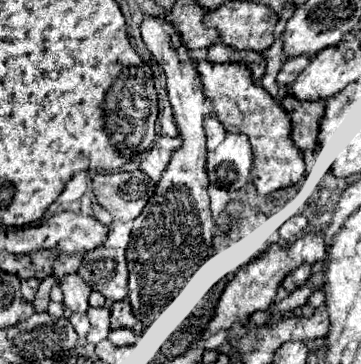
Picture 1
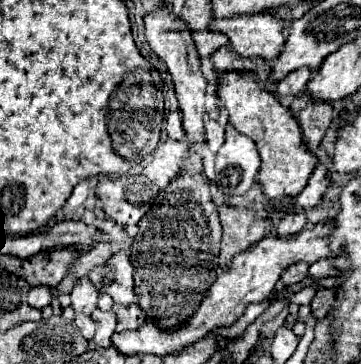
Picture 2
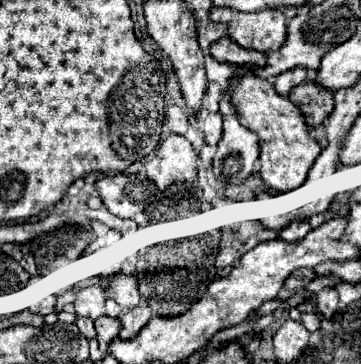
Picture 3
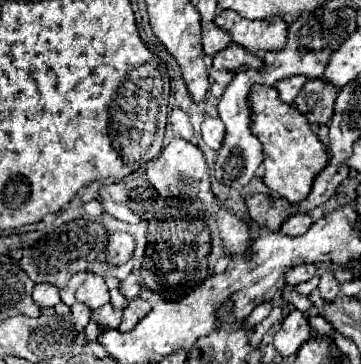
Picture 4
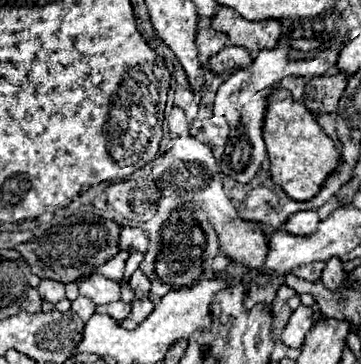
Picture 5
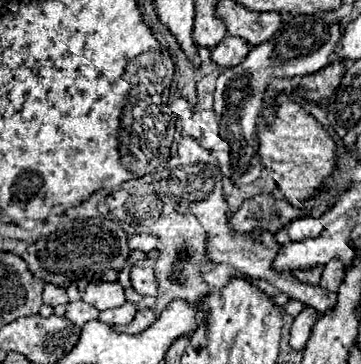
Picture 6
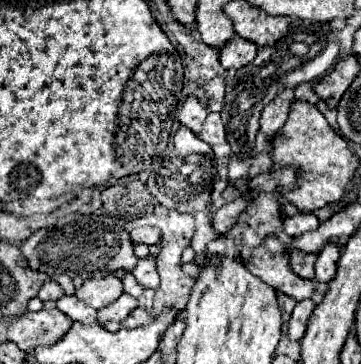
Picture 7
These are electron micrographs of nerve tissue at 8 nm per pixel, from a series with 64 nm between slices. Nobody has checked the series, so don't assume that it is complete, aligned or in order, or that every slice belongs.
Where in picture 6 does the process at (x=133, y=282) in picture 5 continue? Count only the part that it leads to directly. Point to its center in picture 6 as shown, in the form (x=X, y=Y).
(x=143, y=278)

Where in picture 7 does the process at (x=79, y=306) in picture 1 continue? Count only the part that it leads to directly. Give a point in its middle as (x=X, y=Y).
(x=97, y=293)

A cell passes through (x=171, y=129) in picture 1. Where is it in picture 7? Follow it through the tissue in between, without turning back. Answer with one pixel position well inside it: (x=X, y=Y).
(x=192, y=115)

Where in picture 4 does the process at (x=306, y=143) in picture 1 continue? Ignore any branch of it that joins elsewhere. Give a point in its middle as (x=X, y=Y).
(x=316, y=101)

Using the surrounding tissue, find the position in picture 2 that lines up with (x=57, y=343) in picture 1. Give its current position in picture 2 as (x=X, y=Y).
(x=62, y=348)

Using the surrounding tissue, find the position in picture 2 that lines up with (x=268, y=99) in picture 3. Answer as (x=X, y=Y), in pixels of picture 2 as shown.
(x=270, y=106)

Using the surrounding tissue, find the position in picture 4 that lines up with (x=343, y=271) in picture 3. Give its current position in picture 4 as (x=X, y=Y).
(x=342, y=266)

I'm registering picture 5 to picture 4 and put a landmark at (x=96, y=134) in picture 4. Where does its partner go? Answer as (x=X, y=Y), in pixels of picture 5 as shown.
(x=92, y=136)

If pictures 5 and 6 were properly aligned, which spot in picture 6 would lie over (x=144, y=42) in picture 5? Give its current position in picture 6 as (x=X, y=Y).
(x=142, y=36)

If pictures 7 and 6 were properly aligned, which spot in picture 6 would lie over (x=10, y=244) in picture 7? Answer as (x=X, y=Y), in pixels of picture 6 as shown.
(x=16, y=248)

